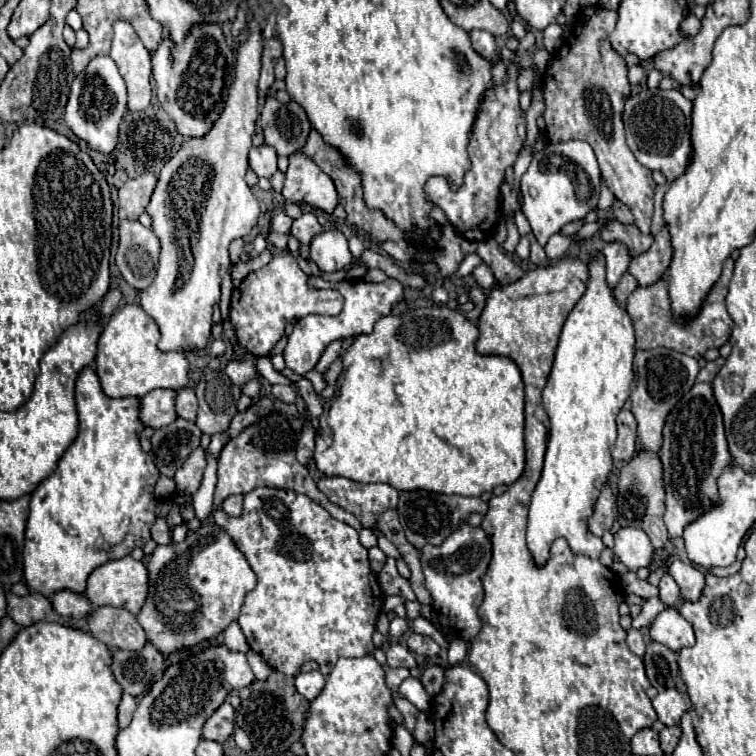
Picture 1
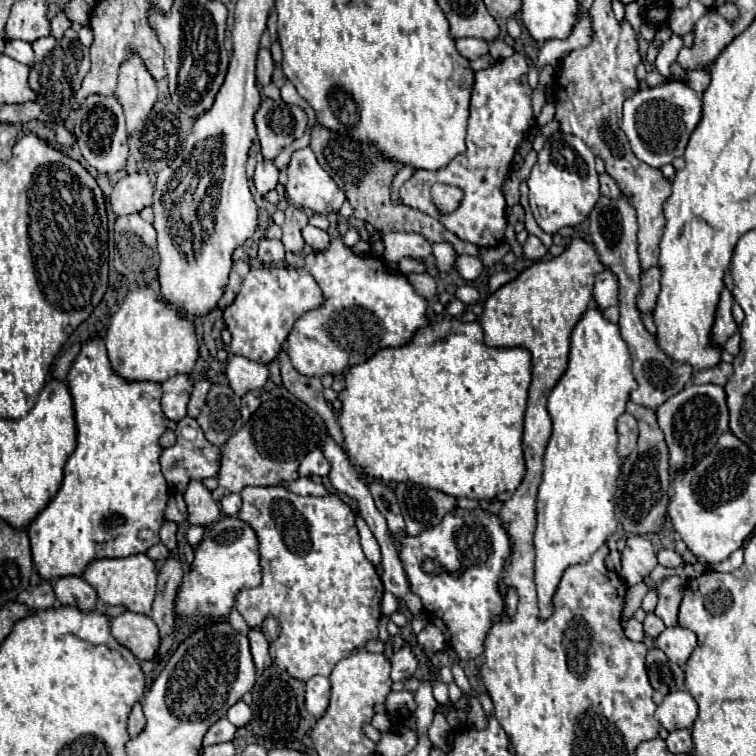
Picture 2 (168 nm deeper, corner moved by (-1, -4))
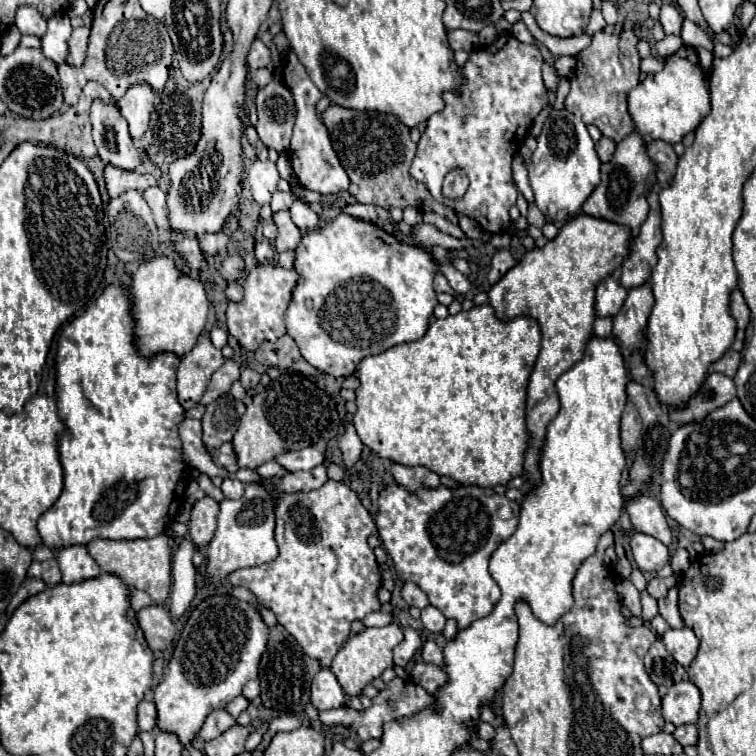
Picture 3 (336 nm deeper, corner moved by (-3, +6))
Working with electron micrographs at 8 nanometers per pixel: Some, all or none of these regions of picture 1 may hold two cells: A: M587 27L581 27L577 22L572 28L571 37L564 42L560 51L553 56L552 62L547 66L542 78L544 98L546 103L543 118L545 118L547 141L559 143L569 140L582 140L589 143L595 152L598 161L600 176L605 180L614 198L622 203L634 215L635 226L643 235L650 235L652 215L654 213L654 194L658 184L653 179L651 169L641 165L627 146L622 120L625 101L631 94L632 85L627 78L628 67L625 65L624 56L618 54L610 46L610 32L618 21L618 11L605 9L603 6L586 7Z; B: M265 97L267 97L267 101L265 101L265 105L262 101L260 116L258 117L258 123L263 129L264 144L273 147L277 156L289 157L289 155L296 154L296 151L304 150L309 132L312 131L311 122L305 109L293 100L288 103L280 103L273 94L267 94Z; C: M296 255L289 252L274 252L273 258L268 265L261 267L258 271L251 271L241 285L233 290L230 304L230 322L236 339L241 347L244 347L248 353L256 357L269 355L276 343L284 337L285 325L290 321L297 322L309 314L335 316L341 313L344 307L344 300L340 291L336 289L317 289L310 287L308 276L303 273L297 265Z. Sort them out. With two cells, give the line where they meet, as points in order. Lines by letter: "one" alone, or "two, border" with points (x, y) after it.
A: one
B: one
C: one

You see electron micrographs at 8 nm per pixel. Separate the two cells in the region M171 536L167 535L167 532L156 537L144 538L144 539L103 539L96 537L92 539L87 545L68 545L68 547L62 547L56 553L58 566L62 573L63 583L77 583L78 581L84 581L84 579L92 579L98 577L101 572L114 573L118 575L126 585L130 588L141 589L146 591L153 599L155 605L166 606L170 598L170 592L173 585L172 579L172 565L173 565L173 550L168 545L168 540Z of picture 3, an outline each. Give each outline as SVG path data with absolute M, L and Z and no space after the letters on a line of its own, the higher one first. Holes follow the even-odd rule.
M167 532L144 539L103 539L96 537L87 543L88 552L100 566L101 572L118 575L130 588L146 591L155 605L166 606L173 585L173 550L168 545Z
M68 545L56 552L63 583L77 583L101 574L101 569L88 552L87 545Z

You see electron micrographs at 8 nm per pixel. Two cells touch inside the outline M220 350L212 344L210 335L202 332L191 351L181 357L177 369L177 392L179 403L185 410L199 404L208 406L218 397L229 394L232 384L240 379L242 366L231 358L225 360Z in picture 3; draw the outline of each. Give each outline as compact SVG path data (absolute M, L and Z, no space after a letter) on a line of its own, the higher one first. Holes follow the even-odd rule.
M202 332L191 351L181 357L177 369L177 392L179 403L185 410L201 404L212 375L225 362L220 350L212 344L210 335Z
M231 358L225 360L222 367L212 375L210 384L202 396L201 405L208 406L218 397L229 394L232 384L241 377L241 368L242 366Z

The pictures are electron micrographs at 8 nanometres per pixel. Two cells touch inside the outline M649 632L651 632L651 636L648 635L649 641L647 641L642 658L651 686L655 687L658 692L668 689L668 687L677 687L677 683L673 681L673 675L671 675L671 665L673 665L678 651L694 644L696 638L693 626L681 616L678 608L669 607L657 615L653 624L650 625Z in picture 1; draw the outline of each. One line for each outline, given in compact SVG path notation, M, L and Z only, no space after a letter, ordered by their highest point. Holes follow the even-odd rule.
M676 607L665 608L660 612L650 625L649 632L649 641L661 643L674 652L691 647L696 640L693 626L681 616Z
M647 641L644 655L642 655L645 672L651 686L660 692L668 687L677 687L671 675L671 665L675 661L678 652L674 652L664 647L656 641Z

